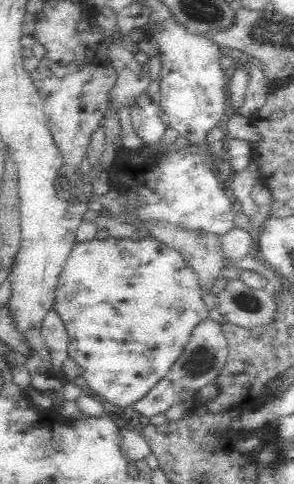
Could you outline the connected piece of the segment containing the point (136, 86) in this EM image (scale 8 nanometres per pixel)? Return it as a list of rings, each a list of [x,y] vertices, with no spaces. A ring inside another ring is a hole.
[[[121,45],[109,46],[109,59],[112,60],[113,67],[119,71],[119,78],[109,91],[109,110],[117,112],[121,108],[131,106],[139,96],[146,94],[151,75],[149,71],[141,69],[142,57]]]

